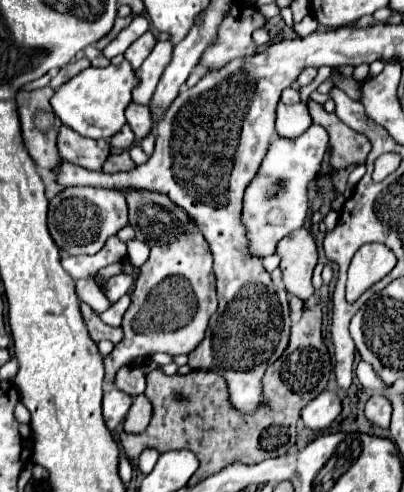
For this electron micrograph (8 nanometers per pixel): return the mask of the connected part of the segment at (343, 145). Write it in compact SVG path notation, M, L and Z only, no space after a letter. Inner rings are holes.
M311 100L307 103L314 124L320 124L330 134L330 150L332 150L332 166L334 170L346 168L350 164L364 164L370 152L370 142L364 134L354 132L350 126L340 122L336 114L328 114L323 105Z

